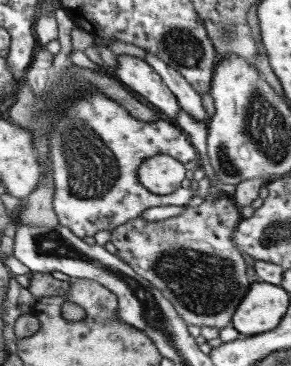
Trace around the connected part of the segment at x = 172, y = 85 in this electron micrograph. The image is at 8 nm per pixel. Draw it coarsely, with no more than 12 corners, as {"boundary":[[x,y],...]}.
{"boundary":[[154,53],[144,61],[162,77],[178,104],[194,120],[207,122],[202,97]]}

